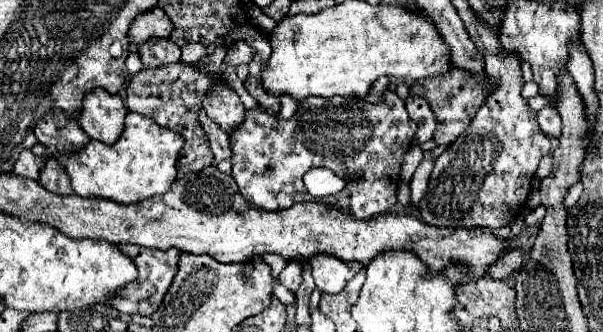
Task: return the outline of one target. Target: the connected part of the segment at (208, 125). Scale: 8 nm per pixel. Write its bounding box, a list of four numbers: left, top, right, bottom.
[201,112,231,162]

